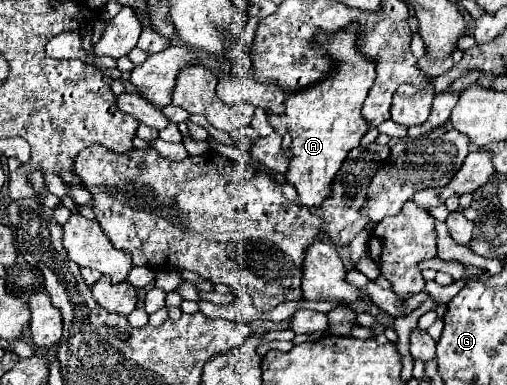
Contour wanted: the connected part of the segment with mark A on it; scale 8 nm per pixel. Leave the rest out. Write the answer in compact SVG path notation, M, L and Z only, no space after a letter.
M349 26L345 34L335 34L323 42L323 50L339 62L339 70L331 74L329 80L319 82L311 90L301 90L299 94L285 96L285 114L269 114L269 124L277 134L291 136L289 168L285 180L297 188L297 204L305 208L321 206L321 202L331 196L331 184L347 158L347 154L359 146L361 136L367 132L367 124L361 118L361 106L375 82L375 64L367 62L357 50L355 26Z

